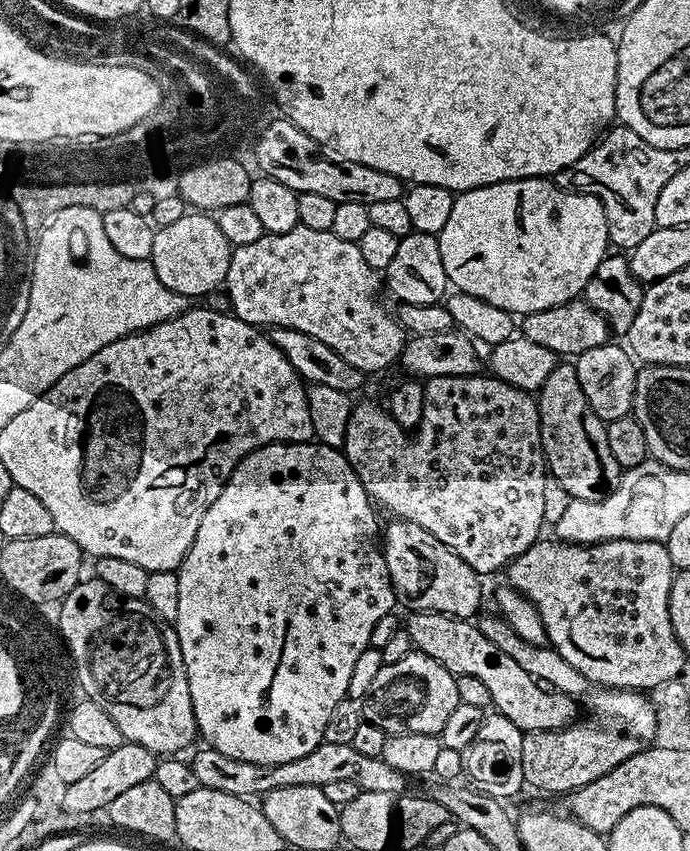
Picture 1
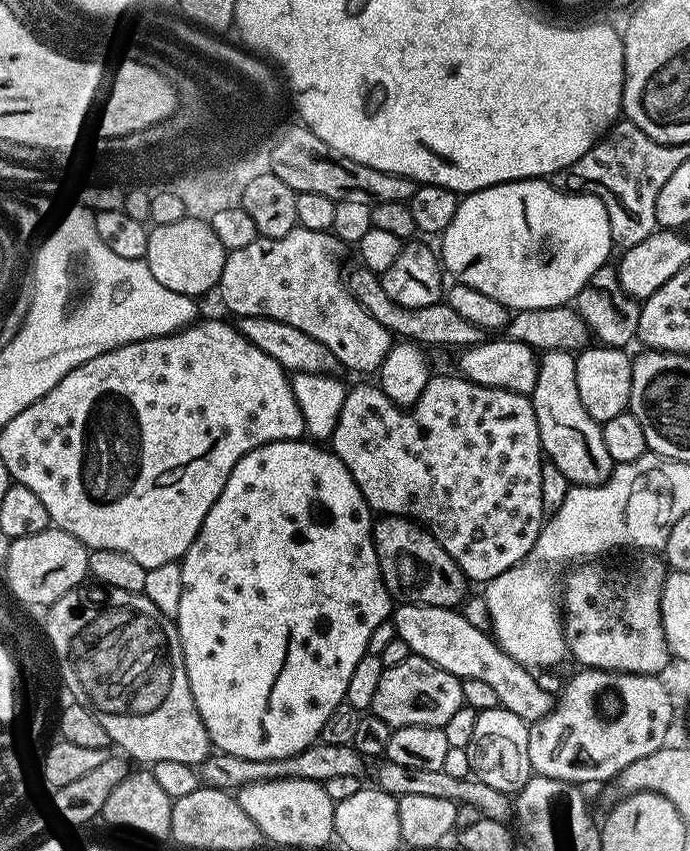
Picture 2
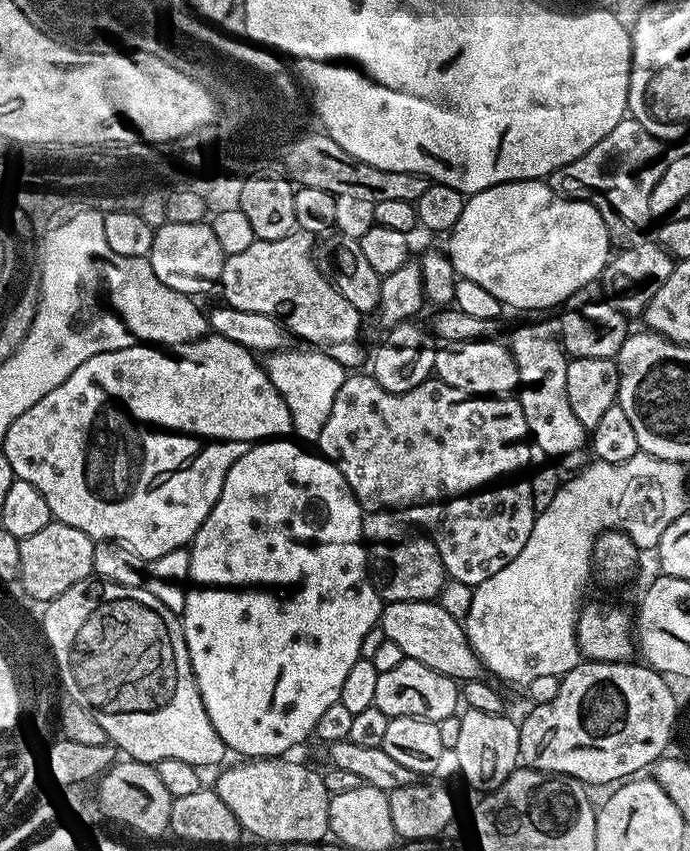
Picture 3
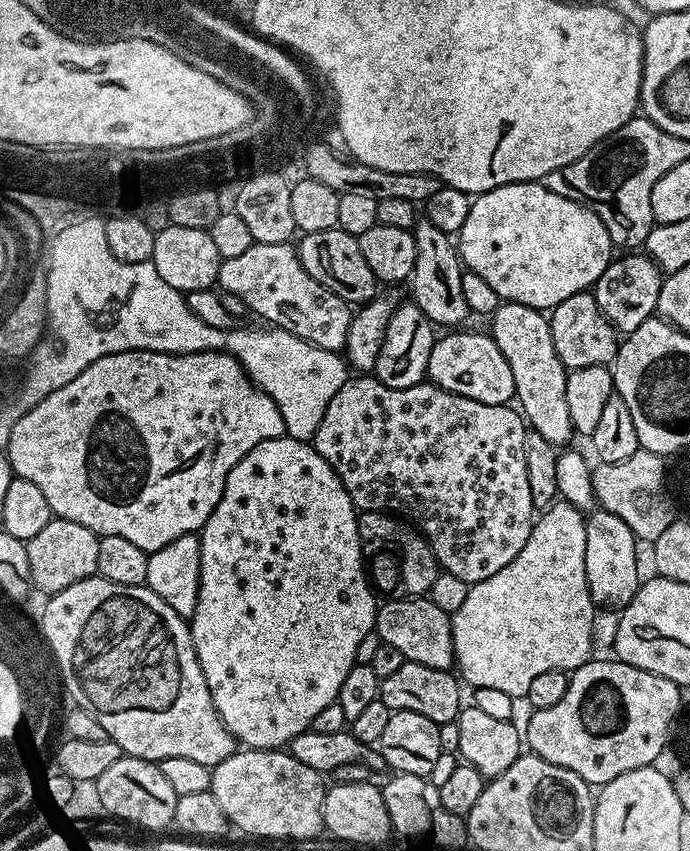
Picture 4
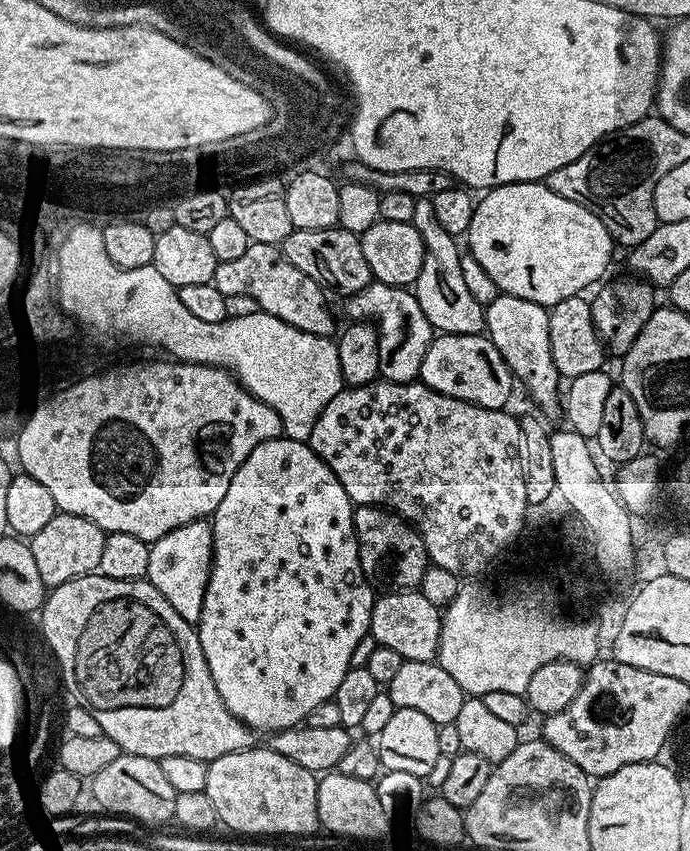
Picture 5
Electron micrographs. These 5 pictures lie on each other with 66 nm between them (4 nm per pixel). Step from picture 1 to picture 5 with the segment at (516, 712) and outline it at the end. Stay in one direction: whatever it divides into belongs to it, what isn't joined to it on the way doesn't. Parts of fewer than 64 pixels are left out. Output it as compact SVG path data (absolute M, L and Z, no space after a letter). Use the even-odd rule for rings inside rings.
M420 590L385 592L375 597L370 634L377 644L390 646L390 650L402 654L404 660L435 661L440 650L441 619L441 609L425 598Z

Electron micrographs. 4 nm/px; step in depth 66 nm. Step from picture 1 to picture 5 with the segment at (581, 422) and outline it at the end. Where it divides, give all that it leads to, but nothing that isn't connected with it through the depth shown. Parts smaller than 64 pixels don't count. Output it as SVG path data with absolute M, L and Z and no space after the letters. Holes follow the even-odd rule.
M501 295L494 298L484 309L484 326L489 340L494 342L498 354L508 363L517 381L524 383L528 396L552 416L562 408L562 377L554 366L554 354L550 354L549 309L543 304L526 302L526 298Z

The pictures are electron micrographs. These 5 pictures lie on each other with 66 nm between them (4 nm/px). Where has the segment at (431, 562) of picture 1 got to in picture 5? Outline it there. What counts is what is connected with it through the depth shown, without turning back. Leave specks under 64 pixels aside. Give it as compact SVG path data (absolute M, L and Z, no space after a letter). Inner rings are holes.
M357 505L353 509L356 540L362 570L375 587L385 592L415 591L422 585L430 561L420 533L403 517L375 505Z

